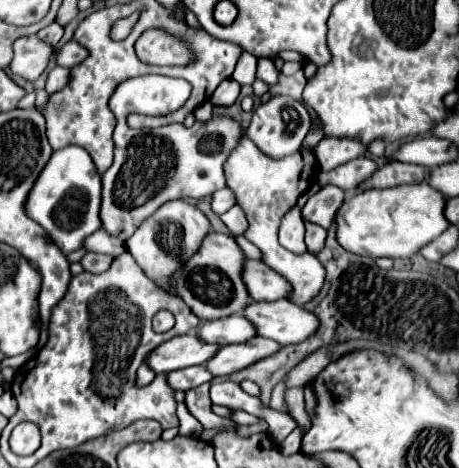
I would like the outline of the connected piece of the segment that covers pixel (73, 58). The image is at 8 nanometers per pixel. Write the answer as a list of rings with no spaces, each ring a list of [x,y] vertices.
[[[68,41],[62,49],[56,49],[52,59],[62,67],[74,67],[86,57],[86,49],[80,47],[76,41]]]

